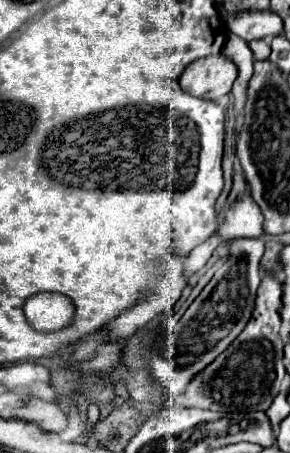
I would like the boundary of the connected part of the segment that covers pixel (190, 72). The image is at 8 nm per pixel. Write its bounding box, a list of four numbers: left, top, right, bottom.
[180,55,238,101]

